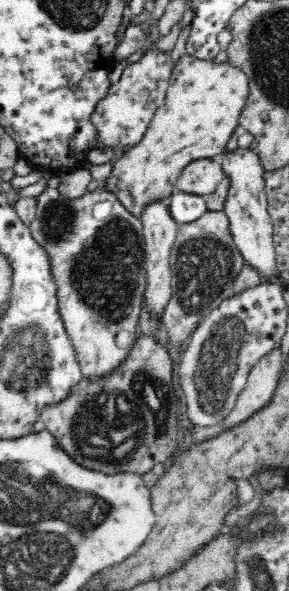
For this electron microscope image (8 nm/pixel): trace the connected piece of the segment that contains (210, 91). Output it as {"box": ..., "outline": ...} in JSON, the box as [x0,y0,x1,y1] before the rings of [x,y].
{"box":[102,53,248,219],"outline":[[[184,53],[172,67],[164,103],[154,111],[144,138],[116,156],[102,188],[116,195],[126,211],[140,219],[147,205],[166,201],[176,191],[177,179],[186,165],[226,150],[246,97],[248,78],[242,70]]]}

